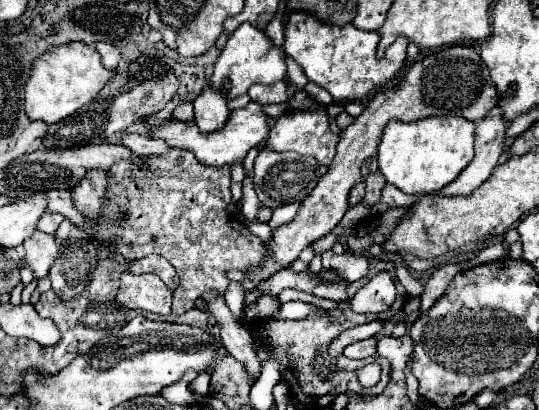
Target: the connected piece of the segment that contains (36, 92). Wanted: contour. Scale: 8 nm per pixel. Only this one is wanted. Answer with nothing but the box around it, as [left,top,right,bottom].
[26,43,116,123]

